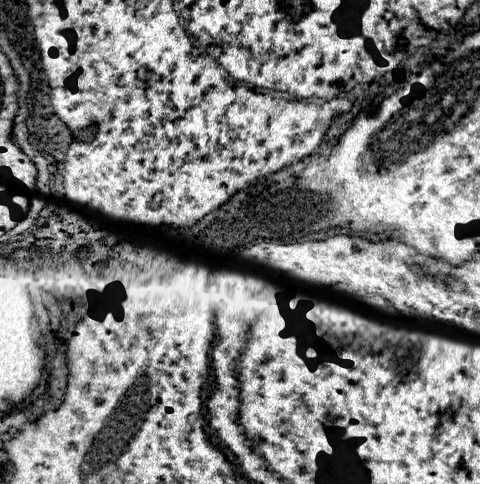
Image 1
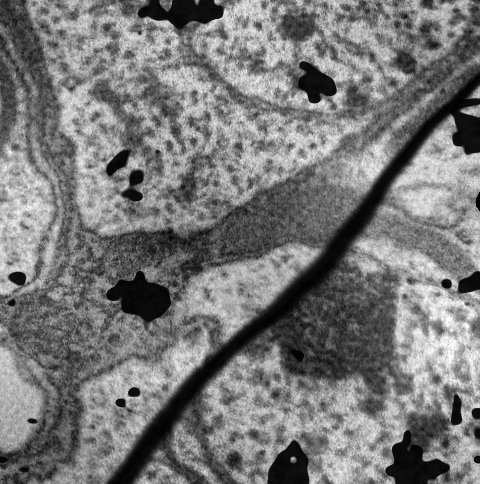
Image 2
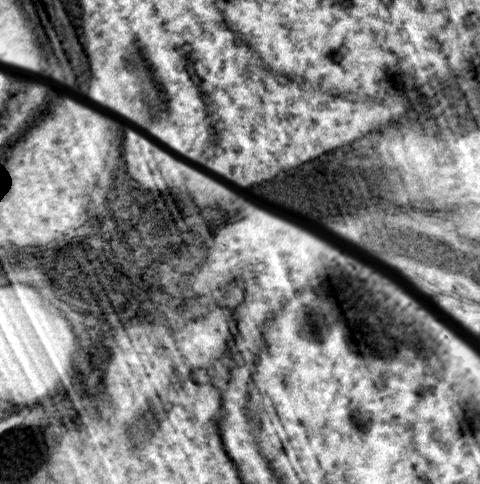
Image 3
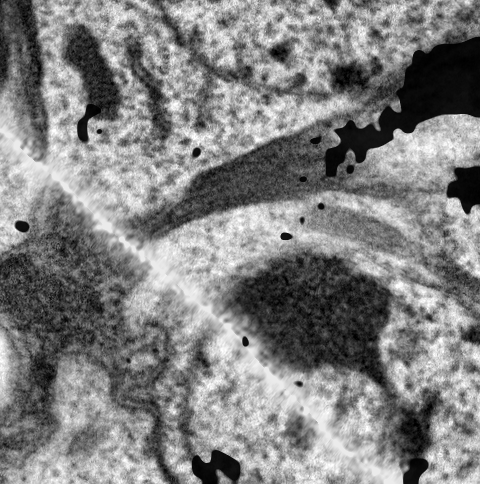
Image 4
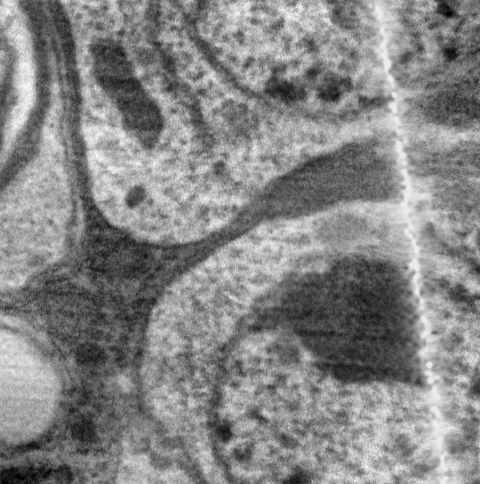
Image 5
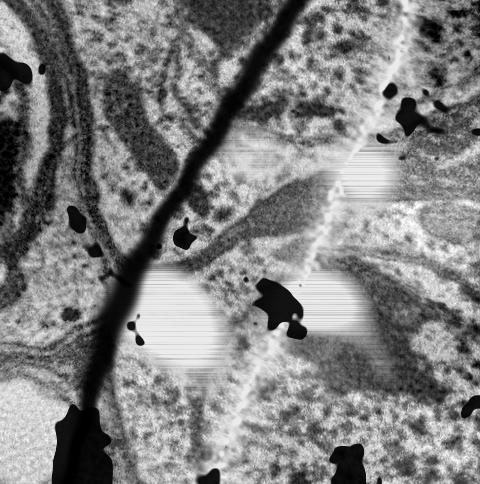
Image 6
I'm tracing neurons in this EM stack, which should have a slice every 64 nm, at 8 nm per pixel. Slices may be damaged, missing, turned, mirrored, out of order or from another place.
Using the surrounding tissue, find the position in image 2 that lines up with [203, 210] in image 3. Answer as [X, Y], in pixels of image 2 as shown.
[160, 260]

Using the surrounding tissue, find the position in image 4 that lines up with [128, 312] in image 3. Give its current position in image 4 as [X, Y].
[68, 329]

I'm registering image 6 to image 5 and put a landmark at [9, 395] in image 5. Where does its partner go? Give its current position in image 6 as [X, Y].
[21, 437]

